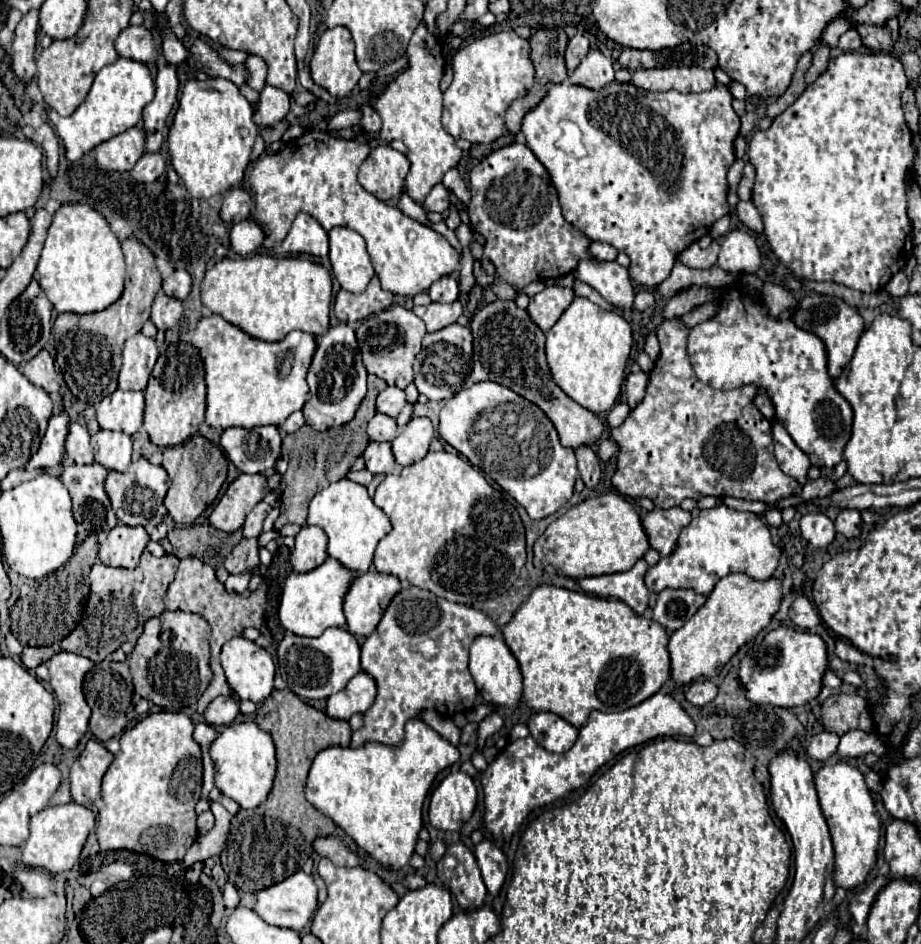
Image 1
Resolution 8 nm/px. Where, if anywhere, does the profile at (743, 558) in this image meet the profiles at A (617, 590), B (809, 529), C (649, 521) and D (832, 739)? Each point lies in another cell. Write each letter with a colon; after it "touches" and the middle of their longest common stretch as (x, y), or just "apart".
A: touches (644, 580)
B: apart
C: touches (677, 538)
D: apart

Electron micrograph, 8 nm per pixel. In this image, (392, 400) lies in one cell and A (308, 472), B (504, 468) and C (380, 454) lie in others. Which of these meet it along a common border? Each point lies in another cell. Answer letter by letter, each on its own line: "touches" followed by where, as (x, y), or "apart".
A: touches (376, 398)
B: apart
C: apart

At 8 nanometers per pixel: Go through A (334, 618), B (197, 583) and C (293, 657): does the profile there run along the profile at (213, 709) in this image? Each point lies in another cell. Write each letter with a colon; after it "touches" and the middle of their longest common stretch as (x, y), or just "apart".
A: apart
B: touches (213, 699)
C: apart

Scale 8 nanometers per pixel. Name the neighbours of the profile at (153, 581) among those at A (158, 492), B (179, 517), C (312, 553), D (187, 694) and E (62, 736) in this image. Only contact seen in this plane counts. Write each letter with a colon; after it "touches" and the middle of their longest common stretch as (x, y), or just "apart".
A: apart
B: apart
C: apart
D: touches (156, 616)
E: touches (78, 654)

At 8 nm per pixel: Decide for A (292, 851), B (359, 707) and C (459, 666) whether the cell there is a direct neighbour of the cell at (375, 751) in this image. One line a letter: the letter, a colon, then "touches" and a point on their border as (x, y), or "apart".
A: touches (307, 776)
B: apart
C: touches (384, 743)

